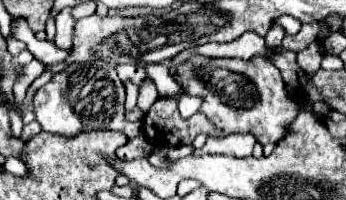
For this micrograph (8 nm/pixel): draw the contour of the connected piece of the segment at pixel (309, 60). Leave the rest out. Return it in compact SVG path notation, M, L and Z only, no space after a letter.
M319 42L309 44L305 50L301 50L301 52L297 54L297 62L299 62L301 70L307 74L307 78L311 78L311 76L319 70L321 58L323 58L323 52L321 52Z

